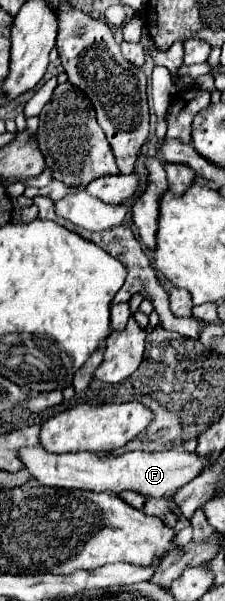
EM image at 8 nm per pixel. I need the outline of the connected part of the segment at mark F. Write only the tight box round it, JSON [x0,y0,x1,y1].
[17,446,209,498]

